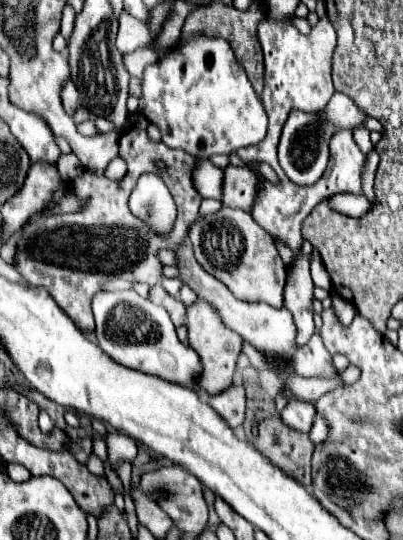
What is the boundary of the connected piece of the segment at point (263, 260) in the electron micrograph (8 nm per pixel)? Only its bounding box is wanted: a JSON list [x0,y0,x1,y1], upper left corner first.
[189,208,285,308]

